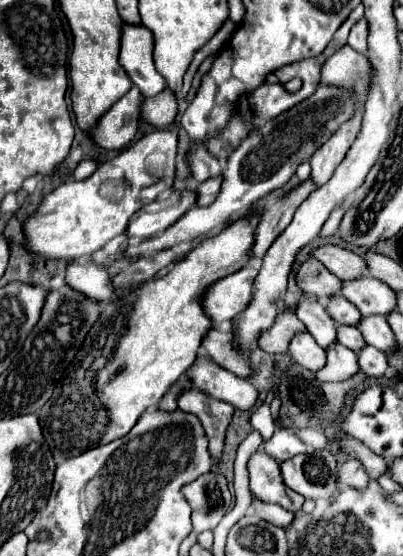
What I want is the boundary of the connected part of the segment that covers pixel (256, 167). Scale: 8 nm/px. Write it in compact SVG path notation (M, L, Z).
M321 84L313 96L303 100L301 104L289 108L273 120L267 120L263 126L253 128L247 134L243 144L229 156L227 168L223 170L223 184L213 204L203 208L187 210L175 224L171 224L163 234L157 234L147 240L129 242L123 256L139 258L151 252L175 248L185 242L193 242L199 236L209 234L211 230L223 226L231 214L247 210L253 202L267 196L275 188L281 188L289 182L301 162L307 162L319 146L327 142L327 138L339 130L343 122L347 122L355 112L355 92L341 86Z

